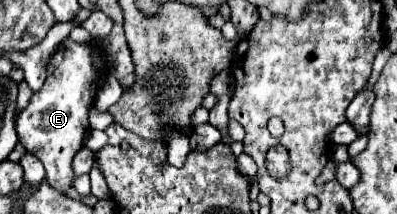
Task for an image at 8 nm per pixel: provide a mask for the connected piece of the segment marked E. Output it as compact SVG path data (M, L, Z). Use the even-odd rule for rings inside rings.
M66 37L49 59L43 89L31 97L27 109L17 117L17 135L21 145L45 165L47 183L63 195L75 179L71 161L83 147L83 137L89 129L87 113L95 101L101 79L103 73L93 67L89 43L78 43Z

